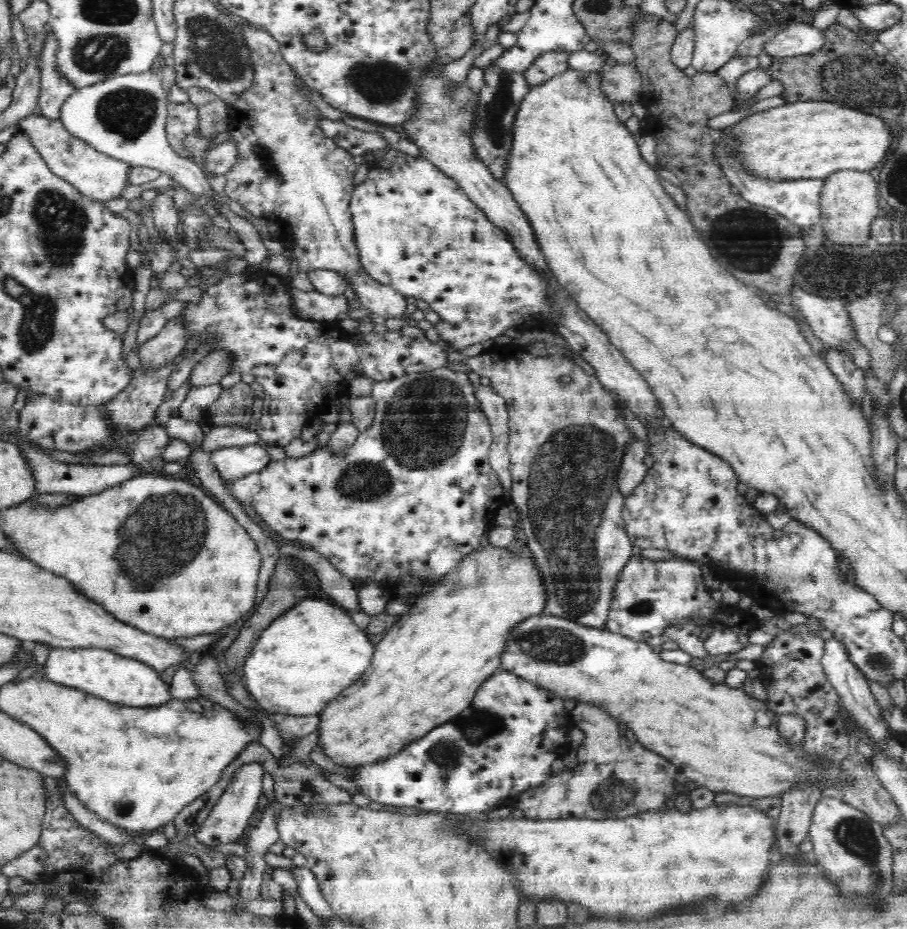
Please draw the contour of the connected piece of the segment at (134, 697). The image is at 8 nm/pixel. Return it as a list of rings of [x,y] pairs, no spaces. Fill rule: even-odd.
[[[102,647],[52,648],[46,659],[43,670],[50,681],[85,690],[88,694],[108,702],[122,706],[157,707],[173,698],[169,683],[162,679],[162,673],[153,666],[142,662],[141,659],[119,655]]]

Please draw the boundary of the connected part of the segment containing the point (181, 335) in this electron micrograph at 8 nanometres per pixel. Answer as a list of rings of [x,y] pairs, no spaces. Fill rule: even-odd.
[[[170,319],[159,334],[139,348],[142,369],[157,369],[172,361],[189,340],[189,330],[180,319]]]

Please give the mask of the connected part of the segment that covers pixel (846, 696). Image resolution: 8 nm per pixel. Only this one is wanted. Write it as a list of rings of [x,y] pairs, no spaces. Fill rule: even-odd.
[[[834,637],[825,642],[821,665],[826,673],[827,681],[836,689],[840,697],[842,708],[846,709],[853,716],[855,722],[868,732],[872,744],[890,738],[890,734],[888,734],[889,722],[886,722],[880,705],[874,695],[870,693],[867,678],[854,666],[843,644],[836,641]]]

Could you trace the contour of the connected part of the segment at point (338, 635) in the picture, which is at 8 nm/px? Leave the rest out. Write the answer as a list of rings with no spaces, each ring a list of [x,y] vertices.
[[[306,598],[275,618],[274,622],[259,634],[258,640],[246,657],[242,673],[245,686],[259,708],[274,714],[306,716],[322,712],[326,704],[336,700],[342,690],[360,680],[360,676],[372,662],[374,651],[375,646],[368,639],[366,632],[353,621],[342,606],[331,600]]]

